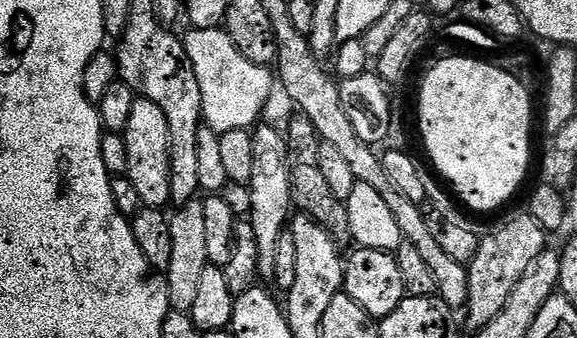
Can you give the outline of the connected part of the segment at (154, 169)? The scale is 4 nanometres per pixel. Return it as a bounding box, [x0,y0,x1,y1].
[122,98,170,209]

